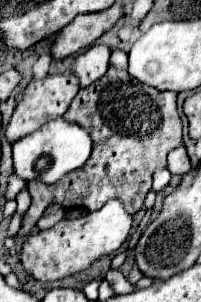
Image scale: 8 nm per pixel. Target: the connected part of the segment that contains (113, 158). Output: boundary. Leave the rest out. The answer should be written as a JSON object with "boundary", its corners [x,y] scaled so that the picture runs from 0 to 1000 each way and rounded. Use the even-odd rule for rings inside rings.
{"boundary":[[[562,166],[542,232],[473,278],[403,291],[323,371],[323,397],[393,404],[423,417],[463,457],[463,503],[433,543],[294,603],[234,616],[214,603],[144,603],[154,689],[114,715],[114,742],[85,781],[134,781],[184,742],[194,715],[234,682],[294,675],[323,695],[343,689],[433,689],[493,695],[532,662],[612,662],[642,709],[672,709],[731,636],[751,629],[761,570],[831,550],[831,510],[910,477],[900,457],[900,391],[871,358],[871,305],[791,305],[632,238],[632,172]]]}

